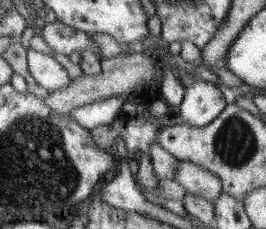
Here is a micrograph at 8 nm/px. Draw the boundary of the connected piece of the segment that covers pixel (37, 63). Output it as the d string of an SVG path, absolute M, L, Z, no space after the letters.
M28 48L26 51L28 59L28 72L30 80L46 90L57 91L67 87L70 82L69 73L63 65L46 53Z

